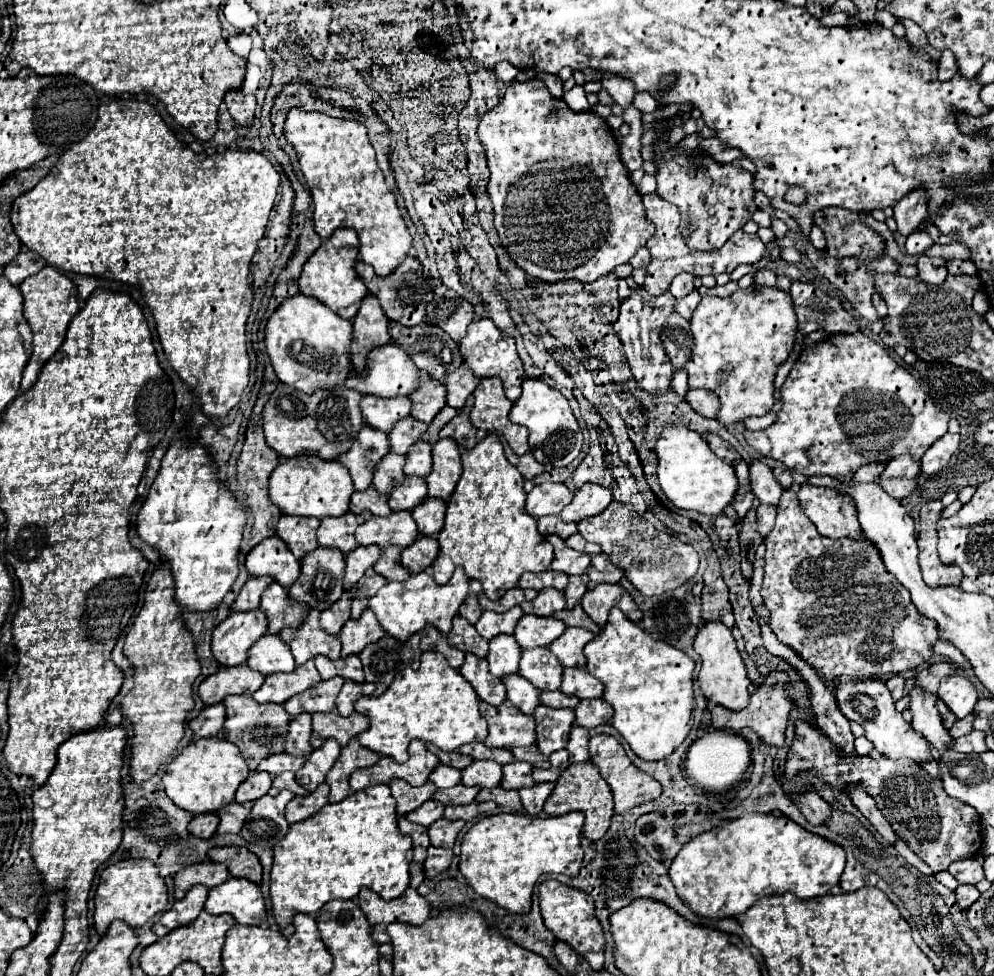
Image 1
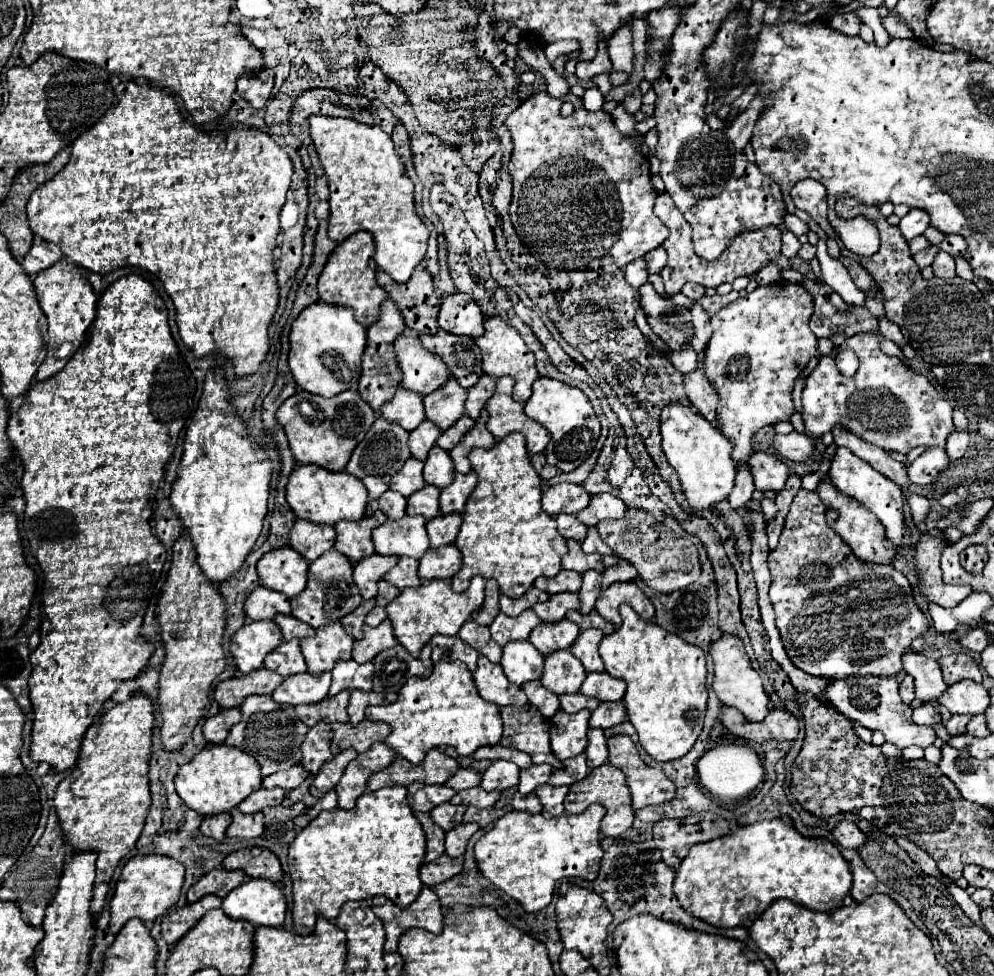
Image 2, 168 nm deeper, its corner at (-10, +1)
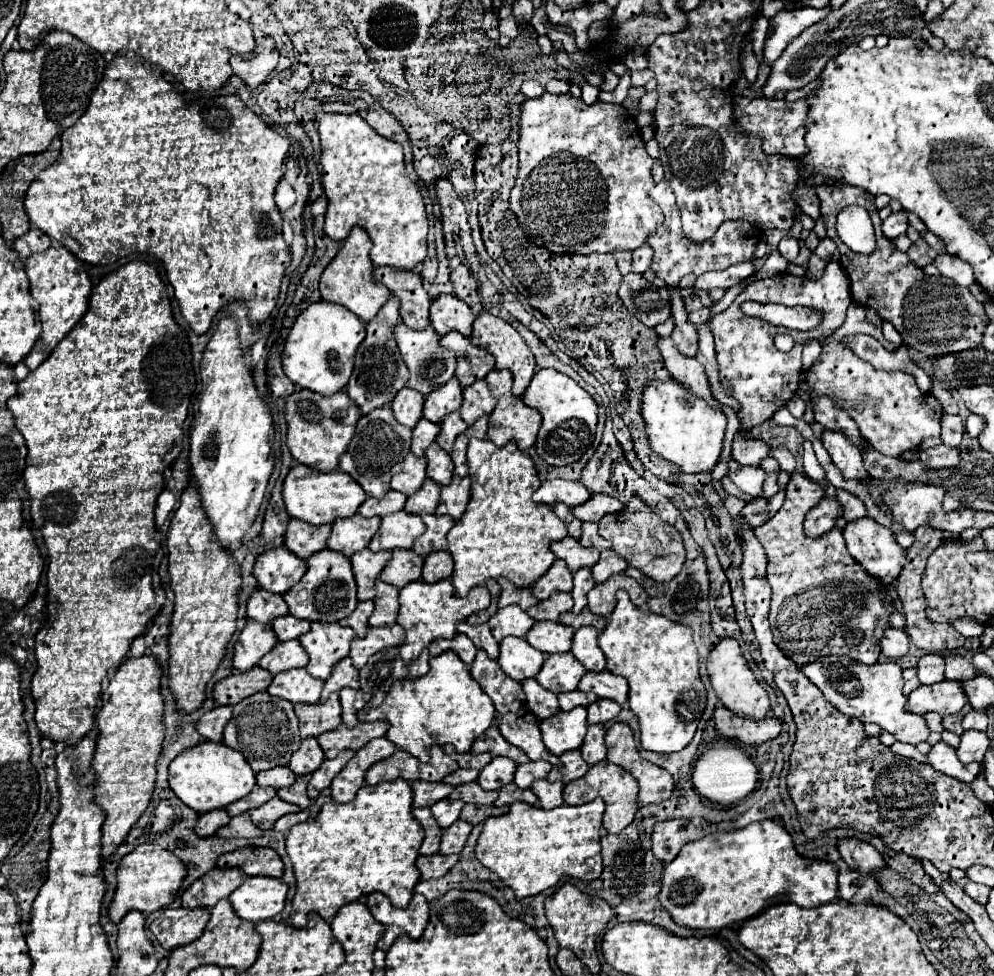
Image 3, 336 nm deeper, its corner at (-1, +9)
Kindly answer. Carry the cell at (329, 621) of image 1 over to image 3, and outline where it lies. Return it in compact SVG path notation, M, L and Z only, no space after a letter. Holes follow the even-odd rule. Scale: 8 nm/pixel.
M363 601L363 603L357 605L357 609L341 625L355 629L357 637L365 637L365 633L369 629L369 623L367 621L369 621L371 613L373 613L373 601Z

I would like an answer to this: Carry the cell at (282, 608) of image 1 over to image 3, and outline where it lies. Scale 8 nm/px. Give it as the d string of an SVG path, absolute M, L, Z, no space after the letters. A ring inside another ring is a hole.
M285 615L285 617L277 617L273 621L273 629L279 641L289 641L289 639L297 639L299 635L307 633L309 629L309 621L305 619L297 619L293 615Z

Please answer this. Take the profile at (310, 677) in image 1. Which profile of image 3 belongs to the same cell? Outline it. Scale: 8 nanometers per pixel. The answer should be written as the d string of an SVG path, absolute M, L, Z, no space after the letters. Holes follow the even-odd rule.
M291 669L285 673L277 673L267 691L291 703L315 705L321 699L323 681L311 677L307 669Z

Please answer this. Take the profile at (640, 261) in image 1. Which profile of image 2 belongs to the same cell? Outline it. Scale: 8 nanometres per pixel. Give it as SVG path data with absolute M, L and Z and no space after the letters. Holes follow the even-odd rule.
M658 247L658 249L652 249L644 255L646 263L648 263L648 271L650 273L660 273L666 265L666 253L664 253L664 247Z

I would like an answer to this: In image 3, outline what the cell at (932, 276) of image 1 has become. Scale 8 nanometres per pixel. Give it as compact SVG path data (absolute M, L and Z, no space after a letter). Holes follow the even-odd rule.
M947 253L937 255L937 259L935 259L933 265L939 269L939 273L943 277L953 279L957 285L971 287L971 283L975 283L971 265L967 261L963 261L963 259L959 259L959 257L955 257L955 255L947 255Z

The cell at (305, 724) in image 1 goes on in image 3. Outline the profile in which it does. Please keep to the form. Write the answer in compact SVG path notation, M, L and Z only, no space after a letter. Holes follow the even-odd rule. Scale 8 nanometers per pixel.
M309 737L301 743L301 747L293 753L291 761L289 761L289 769L295 775L309 775L315 769L319 769L319 765L325 761L325 753L319 747L315 737Z

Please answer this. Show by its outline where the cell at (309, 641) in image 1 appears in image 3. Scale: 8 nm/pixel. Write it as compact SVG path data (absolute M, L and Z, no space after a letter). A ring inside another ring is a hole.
M311 623L309 633L299 637L299 643L309 653L309 665L307 671L317 679L329 679L335 663L345 659L349 655L349 643L355 639L355 631L351 627L341 627L339 623Z

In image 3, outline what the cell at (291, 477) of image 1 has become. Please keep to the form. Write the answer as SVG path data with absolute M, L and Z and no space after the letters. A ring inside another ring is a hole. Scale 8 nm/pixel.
M295 463L289 471L289 475L285 477L283 483L283 499L285 499L285 507L287 513L293 519L301 519L313 525L323 525L323 523L333 523L335 519L343 519L343 517L353 517L359 509L359 505L367 499L367 493L363 493L363 489L359 489L359 483L353 481L347 473L343 471L331 471L331 473L321 473L315 471L307 465Z

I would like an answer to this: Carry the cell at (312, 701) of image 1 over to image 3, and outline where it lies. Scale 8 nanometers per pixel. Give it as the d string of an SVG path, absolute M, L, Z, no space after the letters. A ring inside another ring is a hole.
M331 693L331 697L325 703L317 703L317 705L295 705L295 713L299 717L301 739L319 737L321 733L333 731L341 723L339 693Z

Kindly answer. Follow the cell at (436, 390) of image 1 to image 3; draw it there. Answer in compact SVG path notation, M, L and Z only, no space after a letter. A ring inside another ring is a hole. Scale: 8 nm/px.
M453 377L447 385L431 391L425 399L425 411L423 415L433 421L433 423L441 423L443 417L451 411L459 411L463 403L463 387L459 385L459 381Z

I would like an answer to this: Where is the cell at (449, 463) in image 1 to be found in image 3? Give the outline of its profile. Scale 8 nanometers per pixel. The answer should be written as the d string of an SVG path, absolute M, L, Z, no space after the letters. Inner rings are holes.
M453 475L451 485L441 489L441 503L437 507L439 515L449 515L455 521L465 513L467 509L467 501L471 499L471 483L469 477L459 477Z

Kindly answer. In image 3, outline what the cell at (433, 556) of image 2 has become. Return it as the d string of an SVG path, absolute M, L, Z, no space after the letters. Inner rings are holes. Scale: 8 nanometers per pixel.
M435 551L427 555L423 565L423 581L435 583L451 577L451 573L453 573L453 557L449 551Z

